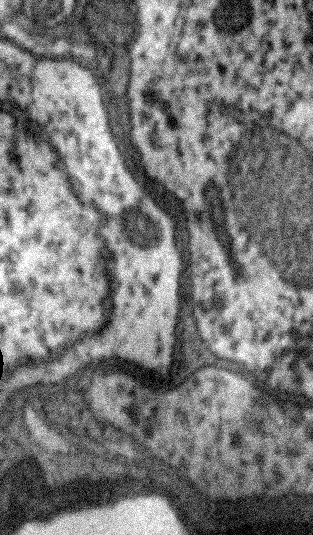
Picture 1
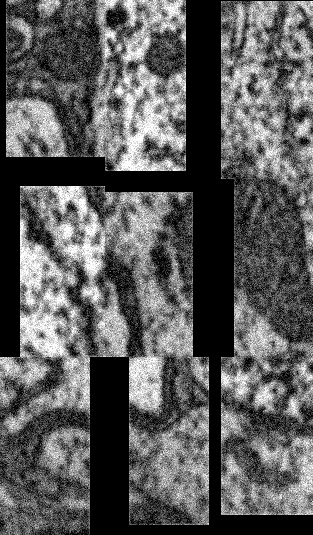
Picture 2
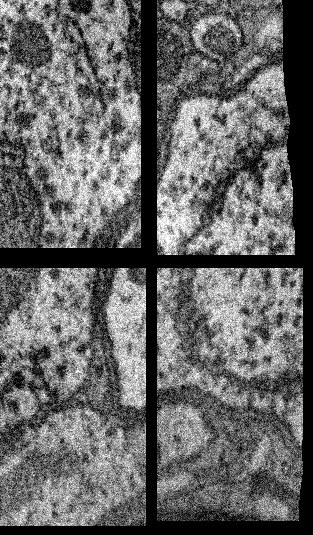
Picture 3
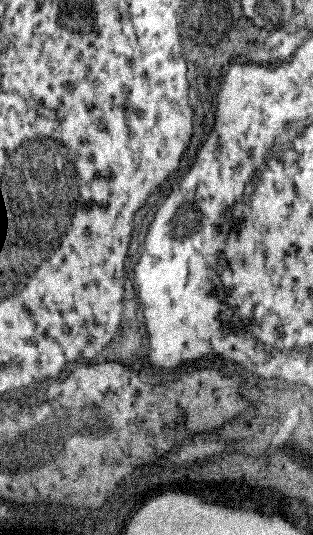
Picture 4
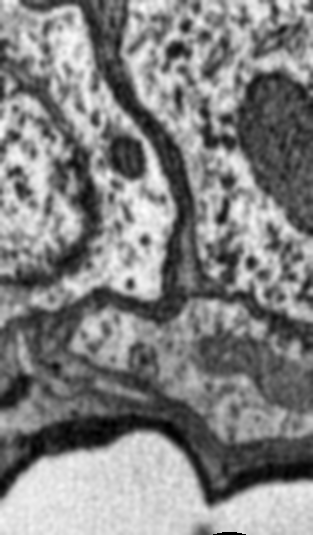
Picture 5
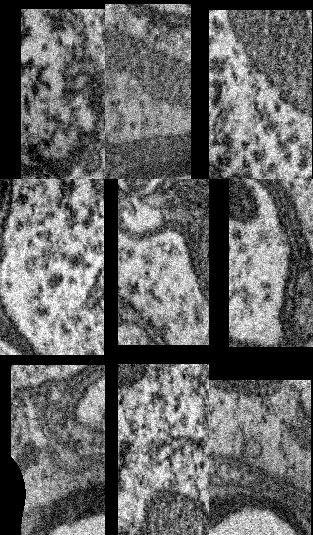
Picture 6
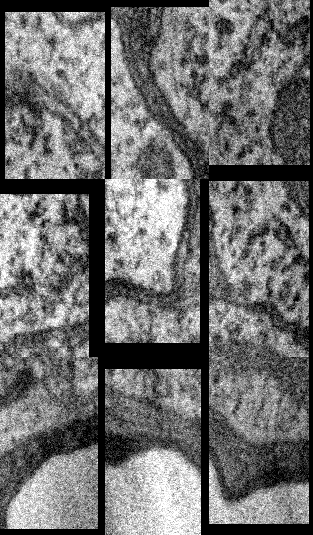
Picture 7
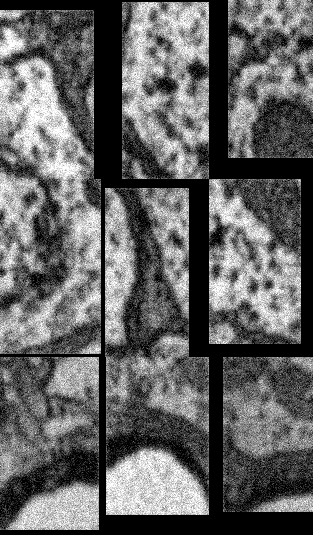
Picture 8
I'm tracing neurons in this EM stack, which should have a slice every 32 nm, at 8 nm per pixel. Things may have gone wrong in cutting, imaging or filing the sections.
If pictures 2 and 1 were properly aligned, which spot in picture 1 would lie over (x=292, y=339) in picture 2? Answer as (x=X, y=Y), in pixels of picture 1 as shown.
(x=301, y=293)

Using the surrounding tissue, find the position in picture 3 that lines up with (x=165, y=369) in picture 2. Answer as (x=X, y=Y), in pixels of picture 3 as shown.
(x=112, y=368)

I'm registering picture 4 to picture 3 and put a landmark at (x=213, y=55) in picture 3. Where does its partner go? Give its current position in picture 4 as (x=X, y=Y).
(x=262, y=23)

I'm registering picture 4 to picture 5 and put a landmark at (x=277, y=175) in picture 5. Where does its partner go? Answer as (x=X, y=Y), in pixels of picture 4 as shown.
(x=39, y=240)

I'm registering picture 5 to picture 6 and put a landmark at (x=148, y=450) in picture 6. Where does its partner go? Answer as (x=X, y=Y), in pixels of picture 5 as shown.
(x=255, y=36)

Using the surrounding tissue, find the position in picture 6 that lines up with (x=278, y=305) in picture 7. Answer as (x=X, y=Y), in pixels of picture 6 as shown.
(x=254, y=176)

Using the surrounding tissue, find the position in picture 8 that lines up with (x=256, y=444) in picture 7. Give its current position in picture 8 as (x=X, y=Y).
(x=254, y=457)

